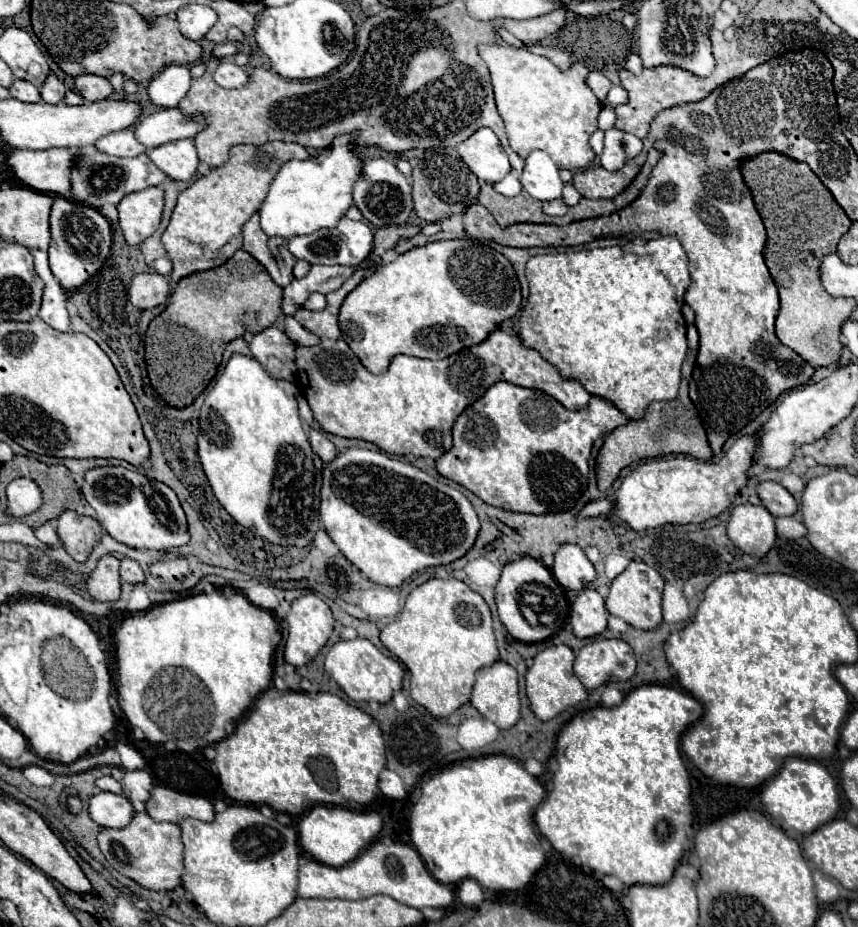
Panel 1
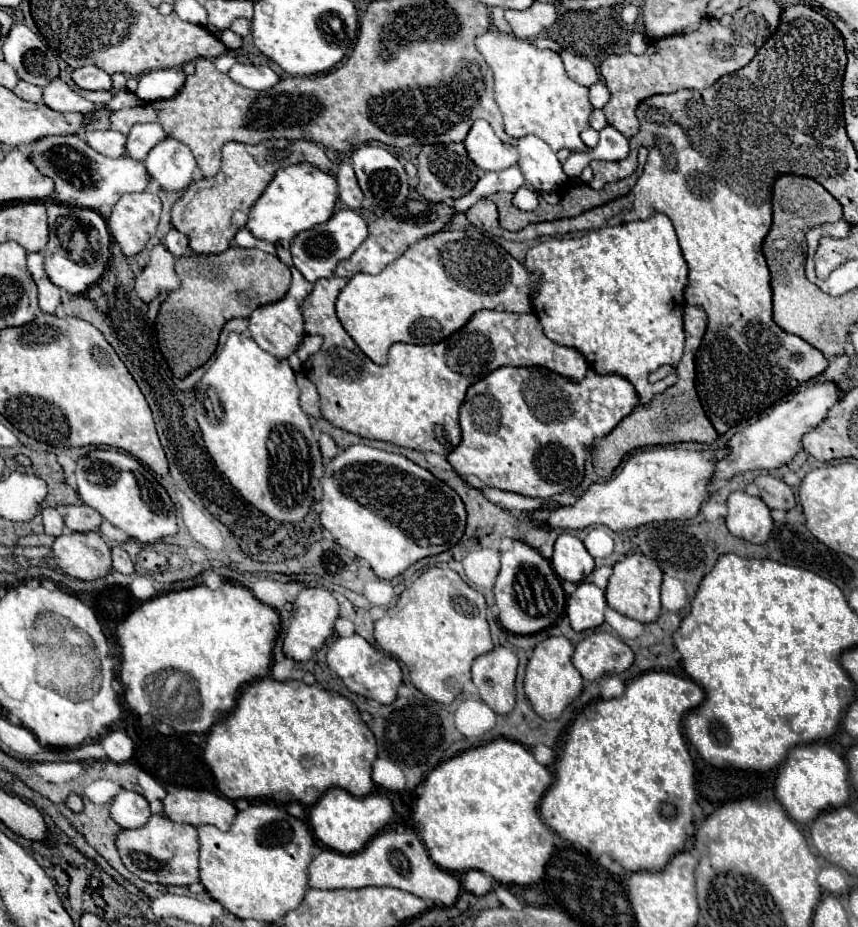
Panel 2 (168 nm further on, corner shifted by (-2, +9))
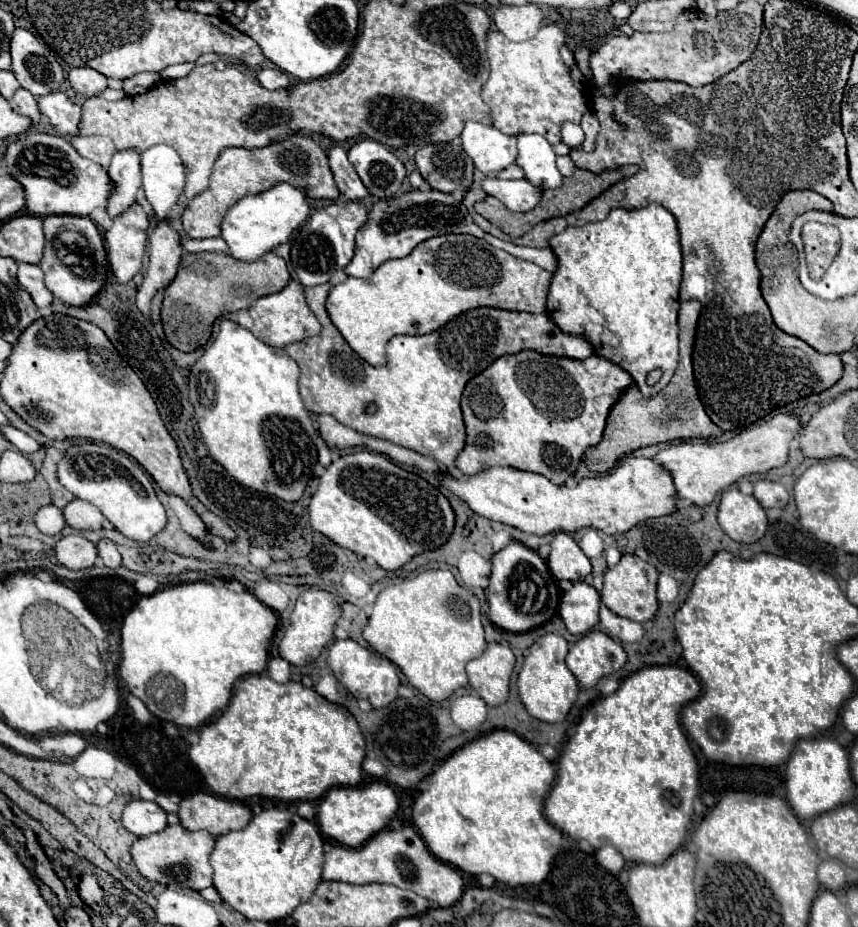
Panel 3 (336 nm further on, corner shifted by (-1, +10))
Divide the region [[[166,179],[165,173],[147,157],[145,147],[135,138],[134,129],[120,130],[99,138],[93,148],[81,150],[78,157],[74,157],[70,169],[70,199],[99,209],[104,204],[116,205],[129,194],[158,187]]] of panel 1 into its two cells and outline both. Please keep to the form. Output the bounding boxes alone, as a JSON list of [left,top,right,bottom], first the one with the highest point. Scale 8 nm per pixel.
[[93,128,146,158],[70,149,167,209]]

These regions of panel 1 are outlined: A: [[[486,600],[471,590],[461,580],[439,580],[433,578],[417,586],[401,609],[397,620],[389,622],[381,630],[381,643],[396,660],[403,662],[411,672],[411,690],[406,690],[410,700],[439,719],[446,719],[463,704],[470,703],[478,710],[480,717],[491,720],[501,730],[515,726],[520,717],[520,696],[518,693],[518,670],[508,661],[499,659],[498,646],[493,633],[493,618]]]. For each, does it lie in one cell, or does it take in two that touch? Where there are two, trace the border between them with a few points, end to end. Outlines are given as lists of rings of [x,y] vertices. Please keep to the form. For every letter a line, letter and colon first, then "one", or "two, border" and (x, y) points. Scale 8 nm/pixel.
A: two, border (498, 659), (493, 663), (484, 665), (475, 673), (474, 684), (469, 696), (470, 702)

